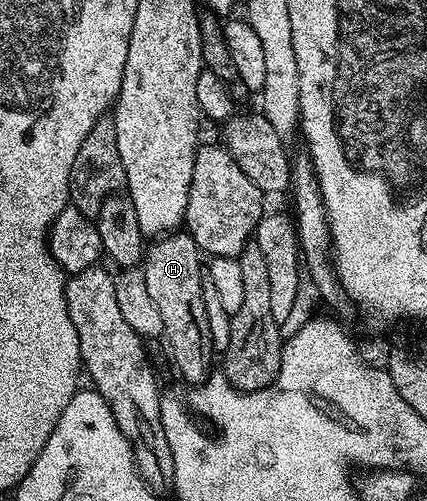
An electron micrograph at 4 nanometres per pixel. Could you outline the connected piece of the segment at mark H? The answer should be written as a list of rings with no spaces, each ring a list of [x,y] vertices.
[[[176,231],[152,240],[146,246],[141,268],[145,287],[161,315],[162,340],[167,340],[171,361],[175,369],[191,387],[202,384],[213,372],[211,360],[217,357],[213,339],[209,335],[209,315],[203,298],[204,262],[199,262],[201,250],[190,233]]]

